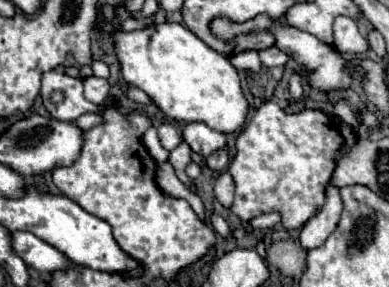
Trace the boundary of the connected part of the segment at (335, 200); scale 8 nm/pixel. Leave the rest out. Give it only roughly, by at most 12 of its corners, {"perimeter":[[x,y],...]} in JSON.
{"perimeter":[[326,188],[326,204],[300,232],[306,250],[322,246],[336,230],[342,202]]}

